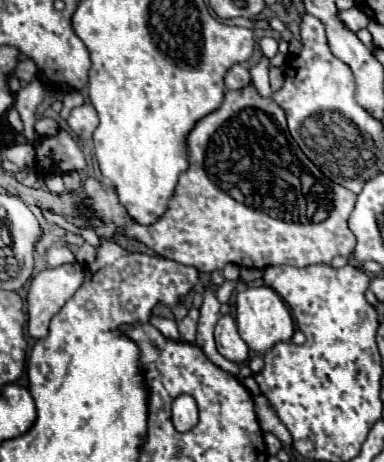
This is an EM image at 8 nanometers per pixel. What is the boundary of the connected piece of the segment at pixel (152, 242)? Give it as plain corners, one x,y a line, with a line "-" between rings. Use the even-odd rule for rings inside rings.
253,81
243,89
225,91
221,107
201,117
189,131
185,143
189,169
181,173
165,213
155,223
141,225
133,221
119,203
115,189
105,187
93,177
83,181
85,197
79,203
81,219
103,239
135,239
163,257
197,267
201,273
213,273
227,263
253,269
269,265
307,267
313,263
329,263
337,255
349,257
355,251
357,239
347,221
355,209
357,195
327,179
319,167
305,157
287,129
285,111
271,97
261,97

